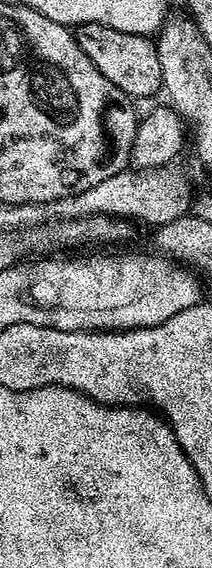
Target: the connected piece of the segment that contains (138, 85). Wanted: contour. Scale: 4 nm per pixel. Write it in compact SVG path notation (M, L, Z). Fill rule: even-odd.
M78 23L75 28L75 39L92 64L131 99L149 97L162 90L162 70L157 47L148 36L119 33L119 29L107 29L107 25Z

